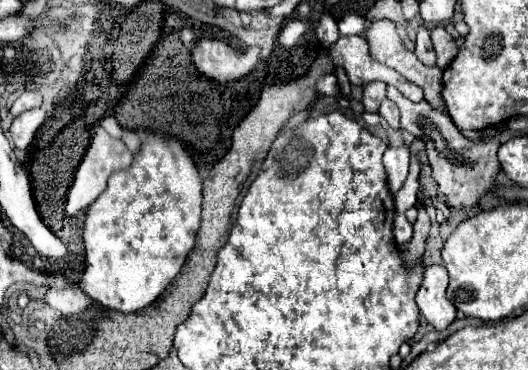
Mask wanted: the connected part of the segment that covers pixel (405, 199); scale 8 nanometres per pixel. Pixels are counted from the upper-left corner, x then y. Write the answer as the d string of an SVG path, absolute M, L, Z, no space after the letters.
M412 158L410 160L410 174L402 186L402 190L394 196L394 206L396 206L396 212L406 212L408 208L412 208L416 202L418 202L418 172L420 172L420 162L418 158Z

